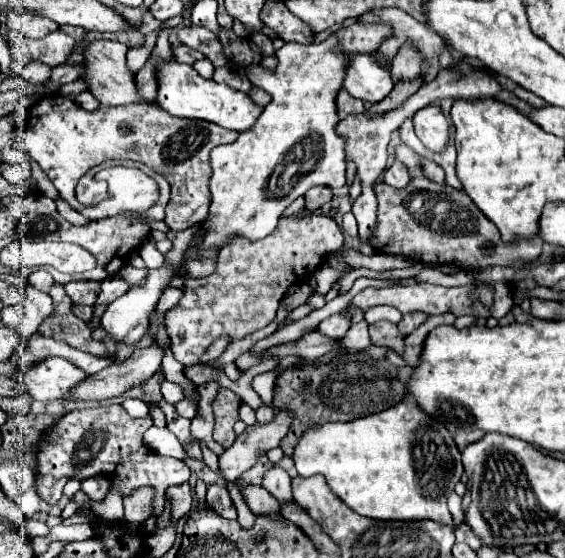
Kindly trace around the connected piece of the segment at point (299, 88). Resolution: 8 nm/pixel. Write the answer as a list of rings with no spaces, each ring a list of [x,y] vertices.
[[[354,23],[330,35],[322,43],[298,45],[286,43],[276,51],[278,67],[274,73],[260,65],[250,65],[246,77],[252,85],[272,95],[256,125],[240,133],[230,145],[214,147],[210,153],[212,205],[204,221],[206,239],[198,249],[200,259],[186,261],[186,273],[192,279],[208,277],[214,271],[218,249],[234,235],[250,241],[264,239],[276,229],[284,209],[306,195],[316,185],[346,185],[346,141],[338,135],[336,95],[346,79],[348,63],[354,55],[370,55],[378,65],[386,67],[386,59],[378,61],[380,45],[392,35],[386,23]]]

